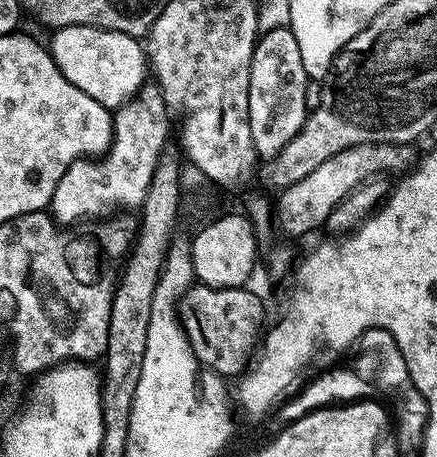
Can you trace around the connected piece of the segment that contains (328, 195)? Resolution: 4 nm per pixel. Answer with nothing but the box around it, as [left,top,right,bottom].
[275,143,414,235]

